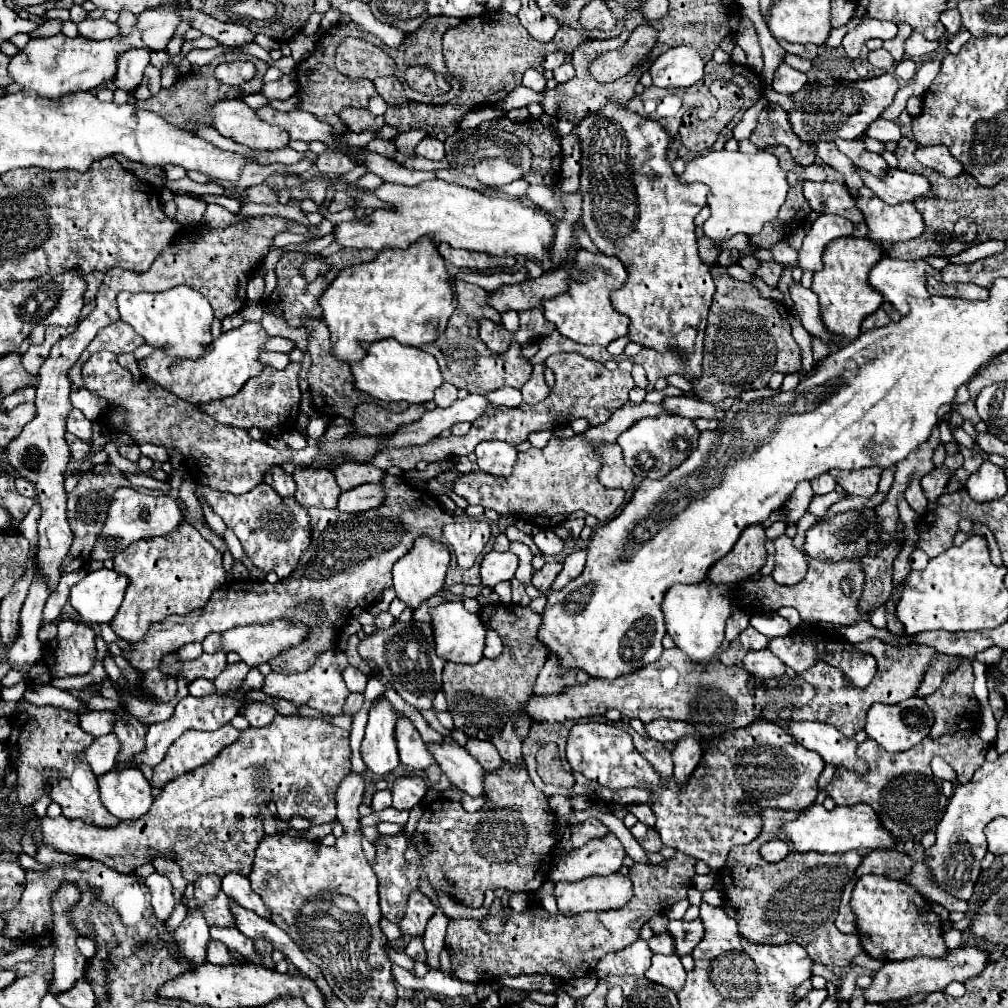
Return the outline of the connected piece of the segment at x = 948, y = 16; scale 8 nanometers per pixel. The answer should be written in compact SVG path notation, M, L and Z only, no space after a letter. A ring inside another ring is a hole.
M947 9L947 11L943 11L943 13L941 13L941 21L943 21L945 29L947 29L951 35L959 33L959 29L961 29L961 19L959 19L957 9Z

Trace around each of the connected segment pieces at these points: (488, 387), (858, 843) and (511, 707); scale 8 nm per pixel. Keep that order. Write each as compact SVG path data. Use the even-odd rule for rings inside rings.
M465 281L453 283L453 289L455 289L455 297L457 297L457 309L453 311L445 333L435 343L423 345L421 349L431 353L437 359L445 381L455 385L457 389L467 389L469 393L479 393L479 395L487 395L489 391L495 391L501 387L521 389L531 375L531 365L521 355L521 345L511 343L507 353L497 355L497 353L489 351L479 337L477 321L481 317L501 323L501 315L495 309L491 309L491 305L487 303L489 293L485 289L481 289L479 285L471 285Z
M813 803L811 807L797 813L797 819L783 821L779 825L779 833L783 833L795 847L795 851L819 851L819 853L841 853L841 851L873 851L893 847L895 839L885 831L875 811L869 805L853 805L853 807L835 807L827 811L823 805Z
M485 605L485 607L481 607L479 615L491 629L495 629L501 635L503 653L497 659L483 657L479 663L465 663L465 665L447 663L445 665L445 669L443 669L443 691L445 691L447 703L449 703L447 711L451 713L451 717L455 721L455 729L465 731L469 737L491 741L497 747L499 755L509 765L525 767L525 761L523 761L523 755L521 755L521 743L529 733L531 721L523 719L523 715L517 713L517 707L531 697L533 687L535 687L535 679L537 679L539 671L543 669L547 655L549 655L547 647L543 647L543 643L539 643L539 639L537 639L539 623L541 623L543 617L539 613L535 613L531 607L519 607L519 605L507 605L507 607L505 605Z

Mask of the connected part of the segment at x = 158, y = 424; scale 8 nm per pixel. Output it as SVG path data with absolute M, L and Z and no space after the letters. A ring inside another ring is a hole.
M101 351L91 355L91 359L83 365L83 381L87 389L107 397L111 409L107 413L109 429L129 433L137 443L155 443L163 447L173 447L187 459L187 469L195 481L205 483L217 491L229 493L247 493L255 485L263 483L265 473L271 467L293 461L295 465L309 465L319 459L321 449L317 443L309 443L305 449L283 449L277 451L265 441L253 441L247 429L225 427L223 423L211 419L209 415L195 411L191 403L183 403L171 391L163 391L163 387L149 389L145 383L135 387L131 383L131 373L117 363L117 357L109 351Z

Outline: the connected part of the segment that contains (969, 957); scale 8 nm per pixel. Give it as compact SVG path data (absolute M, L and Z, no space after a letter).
M957 947L957 949L951 949L951 955L947 955L943 959L915 957L915 959L883 963L883 967L873 975L871 985L861 991L867 1001L897 1001L897 999L905 999L905 997L921 993L921 991L925 991L925 993L943 991L951 981L963 983L963 981L979 975L983 971L987 959L989 959L989 955L977 947Z

